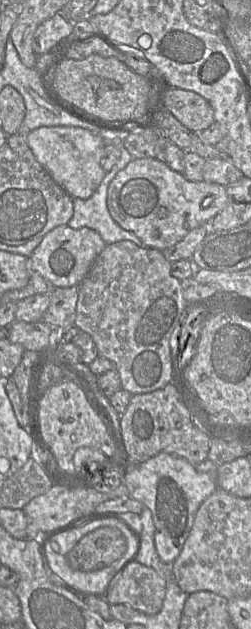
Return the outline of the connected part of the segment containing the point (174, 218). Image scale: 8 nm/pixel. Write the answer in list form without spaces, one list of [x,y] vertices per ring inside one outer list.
[[[139,158],[133,159],[124,169],[119,171],[115,178],[110,182],[107,194],[107,207],[113,220],[123,229],[132,232],[140,240],[142,240],[150,248],[163,251],[179,241],[181,241],[192,229],[197,228],[203,224],[208,224],[210,229],[211,220],[221,212],[228,204],[228,195],[226,187],[217,183],[208,183],[206,181],[193,182],[185,178],[182,173],[174,171],[165,163],[156,158]]]

